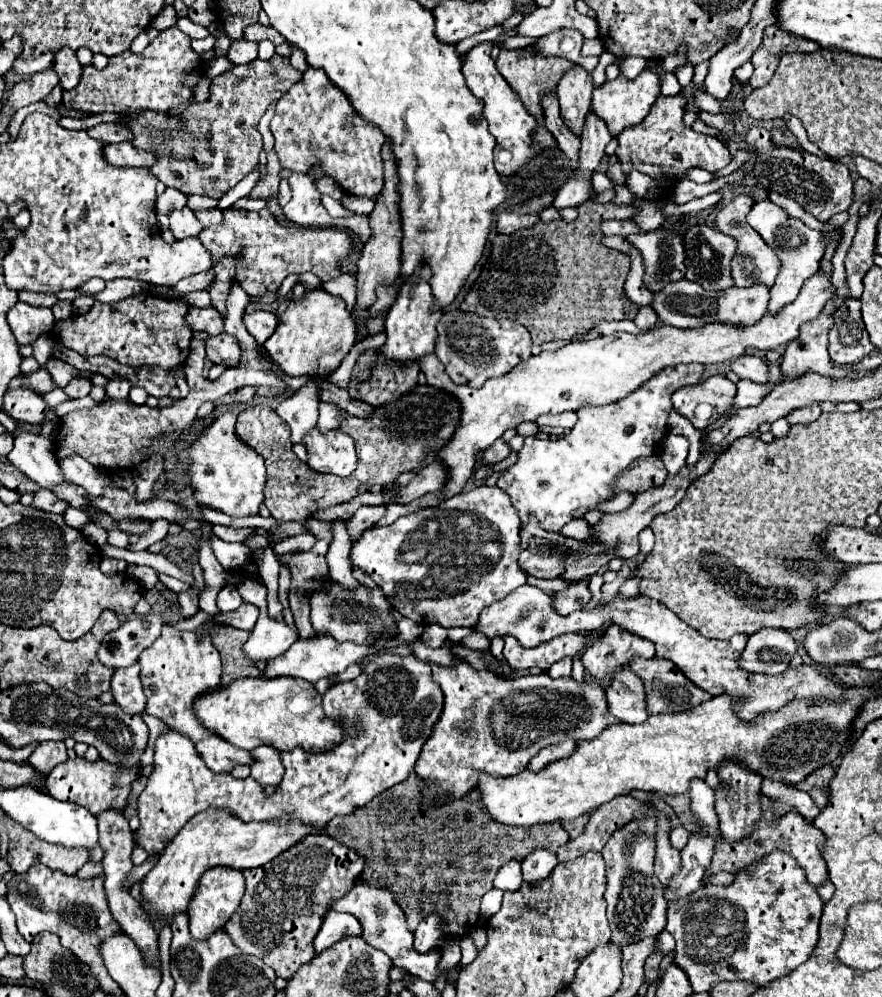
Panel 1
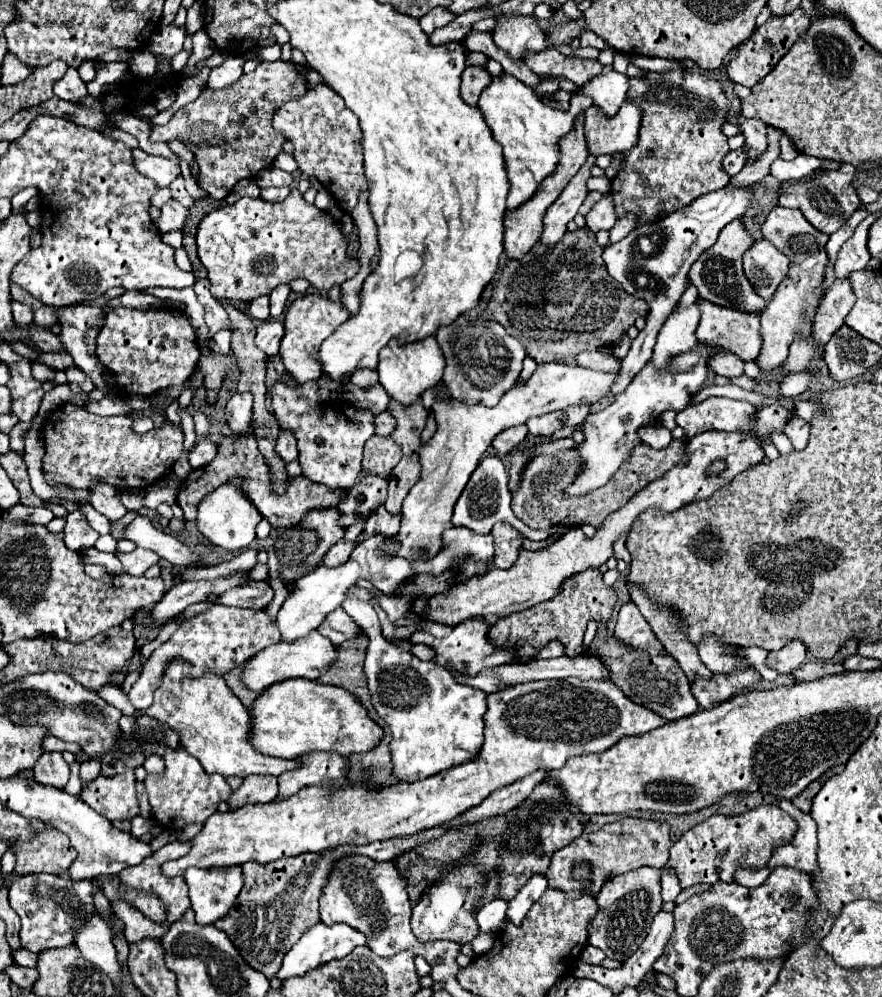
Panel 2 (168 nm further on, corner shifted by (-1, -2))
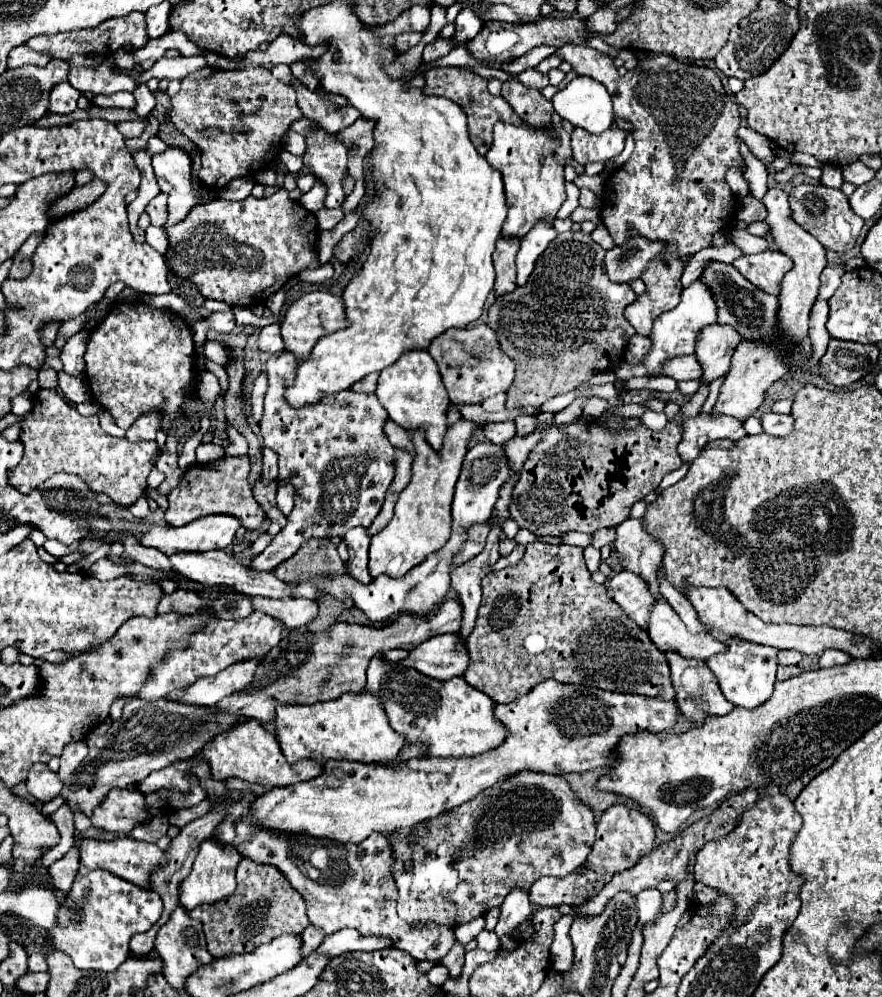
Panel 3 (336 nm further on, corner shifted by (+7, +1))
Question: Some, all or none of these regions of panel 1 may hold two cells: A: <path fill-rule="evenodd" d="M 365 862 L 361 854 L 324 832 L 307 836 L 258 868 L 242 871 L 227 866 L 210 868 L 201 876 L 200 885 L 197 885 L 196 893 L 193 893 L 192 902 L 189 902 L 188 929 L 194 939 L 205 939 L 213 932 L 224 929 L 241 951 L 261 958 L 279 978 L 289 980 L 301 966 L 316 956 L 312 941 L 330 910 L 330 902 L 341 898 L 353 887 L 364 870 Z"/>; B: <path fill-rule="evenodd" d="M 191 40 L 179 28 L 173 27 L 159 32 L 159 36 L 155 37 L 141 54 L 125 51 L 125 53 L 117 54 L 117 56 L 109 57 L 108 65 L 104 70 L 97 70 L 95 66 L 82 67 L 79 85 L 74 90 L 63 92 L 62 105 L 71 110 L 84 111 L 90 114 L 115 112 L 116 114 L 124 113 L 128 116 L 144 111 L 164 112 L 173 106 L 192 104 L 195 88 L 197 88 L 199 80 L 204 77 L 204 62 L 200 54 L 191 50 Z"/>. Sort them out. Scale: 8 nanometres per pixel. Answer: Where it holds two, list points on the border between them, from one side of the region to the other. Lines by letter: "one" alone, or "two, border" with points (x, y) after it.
A: two, border (242, 871), (245, 885), (243, 895), (236, 910), (224, 924), (224, 928)
B: one

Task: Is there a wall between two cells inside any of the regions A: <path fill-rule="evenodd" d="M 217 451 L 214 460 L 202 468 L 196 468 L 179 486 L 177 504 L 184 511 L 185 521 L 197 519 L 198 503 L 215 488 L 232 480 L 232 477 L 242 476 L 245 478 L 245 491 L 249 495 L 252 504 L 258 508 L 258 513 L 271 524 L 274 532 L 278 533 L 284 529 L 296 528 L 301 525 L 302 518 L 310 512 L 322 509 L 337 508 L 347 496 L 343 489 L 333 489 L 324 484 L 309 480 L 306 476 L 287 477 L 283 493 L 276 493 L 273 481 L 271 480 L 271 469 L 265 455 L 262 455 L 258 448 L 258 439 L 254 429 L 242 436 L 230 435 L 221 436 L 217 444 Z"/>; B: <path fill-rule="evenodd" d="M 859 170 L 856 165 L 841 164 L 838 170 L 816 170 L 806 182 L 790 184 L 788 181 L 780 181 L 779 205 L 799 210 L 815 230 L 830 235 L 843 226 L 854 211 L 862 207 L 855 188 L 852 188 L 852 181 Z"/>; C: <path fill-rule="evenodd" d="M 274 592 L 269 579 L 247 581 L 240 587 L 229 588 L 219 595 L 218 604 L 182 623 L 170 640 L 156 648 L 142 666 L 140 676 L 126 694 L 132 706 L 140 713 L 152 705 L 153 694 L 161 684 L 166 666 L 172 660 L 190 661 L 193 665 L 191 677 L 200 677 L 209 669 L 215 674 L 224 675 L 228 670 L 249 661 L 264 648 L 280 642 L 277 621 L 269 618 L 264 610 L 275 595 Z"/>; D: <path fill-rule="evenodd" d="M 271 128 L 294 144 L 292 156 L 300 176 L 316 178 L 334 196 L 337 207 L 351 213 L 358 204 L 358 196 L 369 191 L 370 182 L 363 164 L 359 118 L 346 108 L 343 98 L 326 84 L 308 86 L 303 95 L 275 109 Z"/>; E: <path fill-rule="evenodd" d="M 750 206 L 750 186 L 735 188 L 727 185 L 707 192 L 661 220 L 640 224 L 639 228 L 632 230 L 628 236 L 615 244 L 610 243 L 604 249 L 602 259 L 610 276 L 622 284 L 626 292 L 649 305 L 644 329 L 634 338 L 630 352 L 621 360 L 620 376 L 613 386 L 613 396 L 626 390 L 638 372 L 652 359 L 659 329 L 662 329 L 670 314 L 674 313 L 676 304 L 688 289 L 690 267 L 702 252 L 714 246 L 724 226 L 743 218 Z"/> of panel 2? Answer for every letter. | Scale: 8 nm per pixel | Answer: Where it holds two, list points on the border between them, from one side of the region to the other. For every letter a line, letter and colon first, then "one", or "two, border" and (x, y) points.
A: one
B: one
C: two, border (218, 603), (241, 606), (263, 609)
D: one
E: one

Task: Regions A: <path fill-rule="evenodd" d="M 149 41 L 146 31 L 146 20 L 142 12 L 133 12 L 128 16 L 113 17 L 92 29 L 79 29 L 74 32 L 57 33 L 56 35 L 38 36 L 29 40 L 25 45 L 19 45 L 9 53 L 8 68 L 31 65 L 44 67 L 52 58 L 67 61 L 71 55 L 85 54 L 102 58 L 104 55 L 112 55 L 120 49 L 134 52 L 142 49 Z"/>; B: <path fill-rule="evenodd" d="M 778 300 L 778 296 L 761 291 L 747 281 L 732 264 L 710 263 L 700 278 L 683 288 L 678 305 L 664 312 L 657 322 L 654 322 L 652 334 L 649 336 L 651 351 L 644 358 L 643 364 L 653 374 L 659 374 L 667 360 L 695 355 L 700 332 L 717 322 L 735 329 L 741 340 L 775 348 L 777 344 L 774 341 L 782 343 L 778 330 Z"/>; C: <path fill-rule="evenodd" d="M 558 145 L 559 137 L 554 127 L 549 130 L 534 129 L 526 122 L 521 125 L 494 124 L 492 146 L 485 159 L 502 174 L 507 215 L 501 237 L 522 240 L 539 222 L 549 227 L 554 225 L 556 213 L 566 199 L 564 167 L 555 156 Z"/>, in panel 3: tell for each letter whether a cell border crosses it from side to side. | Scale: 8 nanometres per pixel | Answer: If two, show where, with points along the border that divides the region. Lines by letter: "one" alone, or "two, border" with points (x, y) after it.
A: two, border (25, 45), (27, 44), (36, 50), (46, 50), (53, 57)
B: two, border (698, 278), (712, 291), (716, 302), (717, 321)
C: one

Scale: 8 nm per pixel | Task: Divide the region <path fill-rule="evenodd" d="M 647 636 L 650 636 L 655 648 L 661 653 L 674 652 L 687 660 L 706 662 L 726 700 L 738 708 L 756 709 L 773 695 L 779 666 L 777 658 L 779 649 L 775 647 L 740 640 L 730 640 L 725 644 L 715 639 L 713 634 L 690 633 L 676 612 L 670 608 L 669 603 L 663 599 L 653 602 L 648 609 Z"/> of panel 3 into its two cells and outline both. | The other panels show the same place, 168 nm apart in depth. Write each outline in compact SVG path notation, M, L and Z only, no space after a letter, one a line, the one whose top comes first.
M663 599L653 602L648 609L647 636L659 652L674 652L687 660L708 662L710 657L727 651L727 644L715 639L713 634L690 633Z
M730 640L727 643L727 651L710 657L706 665L713 673L726 700L738 708L756 709L765 704L773 695L776 672L779 666L778 652L779 649L775 647Z

